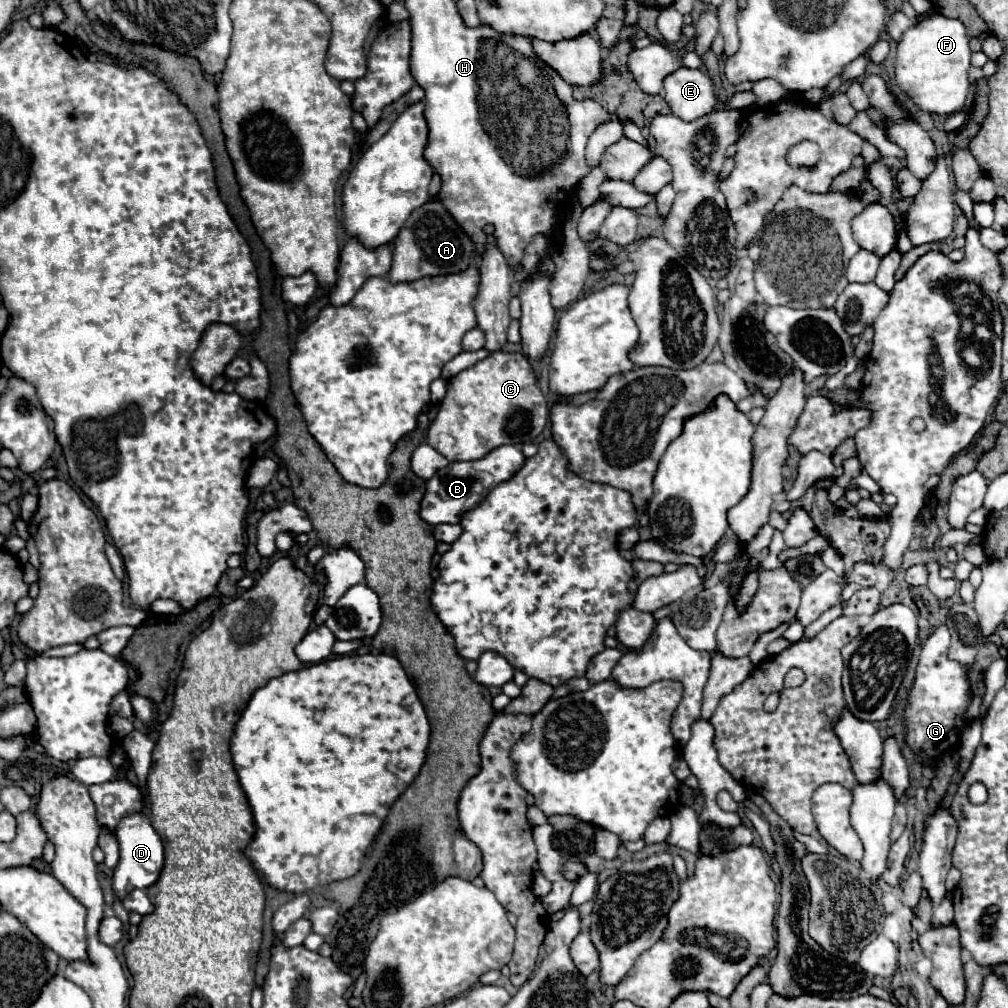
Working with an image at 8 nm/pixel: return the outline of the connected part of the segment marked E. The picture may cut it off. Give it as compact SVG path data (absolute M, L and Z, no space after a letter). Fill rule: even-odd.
M679 67L663 79L663 89L671 113L683 121L695 121L711 113L717 103L713 81L699 69Z

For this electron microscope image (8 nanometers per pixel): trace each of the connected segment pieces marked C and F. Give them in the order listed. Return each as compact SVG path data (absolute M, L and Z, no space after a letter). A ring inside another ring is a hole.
M497 351L447 381L447 395L441 401L437 419L429 427L427 443L449 461L477 461L501 445L525 445L535 441L543 431L547 417L547 401L537 385L529 359L523 353Z
M933 13L923 21L915 23L897 45L895 59L895 81L899 89L921 109L935 115L957 113L969 93L969 39L959 19L943 17Z

